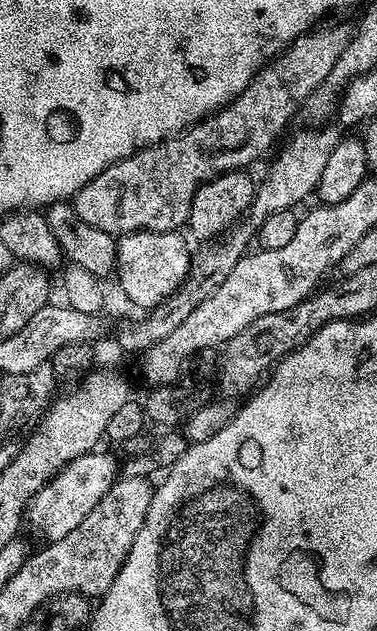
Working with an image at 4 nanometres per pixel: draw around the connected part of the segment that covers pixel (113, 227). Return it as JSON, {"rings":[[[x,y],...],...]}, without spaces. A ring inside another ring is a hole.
{"rings":[[[325,25],[298,37],[293,45],[267,62],[249,87],[245,87],[245,91],[241,91],[241,95],[233,98],[224,109],[188,125],[180,133],[174,133],[148,149],[138,149],[133,155],[105,167],[101,175],[85,183],[85,187],[75,194],[73,204],[77,215],[85,219],[89,227],[97,227],[112,235],[182,230],[195,192],[222,173],[246,170],[251,167],[247,165],[253,164],[262,153],[270,154],[276,142],[284,136],[283,128],[295,112],[304,108],[307,98],[322,85],[329,71],[333,71],[341,51],[345,51],[353,36],[353,29],[347,25]]]}

